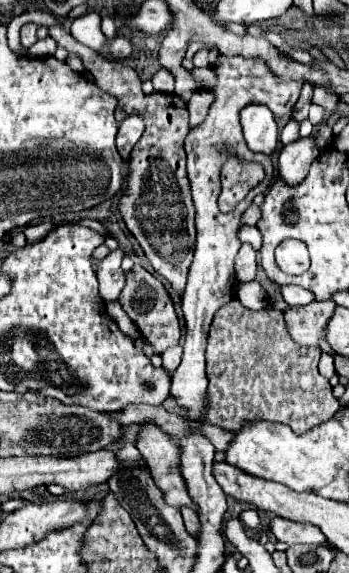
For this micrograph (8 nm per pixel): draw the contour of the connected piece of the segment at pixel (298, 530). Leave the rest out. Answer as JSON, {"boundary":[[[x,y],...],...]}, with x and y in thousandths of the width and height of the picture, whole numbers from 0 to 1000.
{"boundary":[[[779,899],[774,906],[774,927],[797,944],[814,944],[825,951],[842,948],[934,948],[934,937],[923,927],[900,916],[865,916],[842,913],[831,906],[808,906],[797,899]]]}

